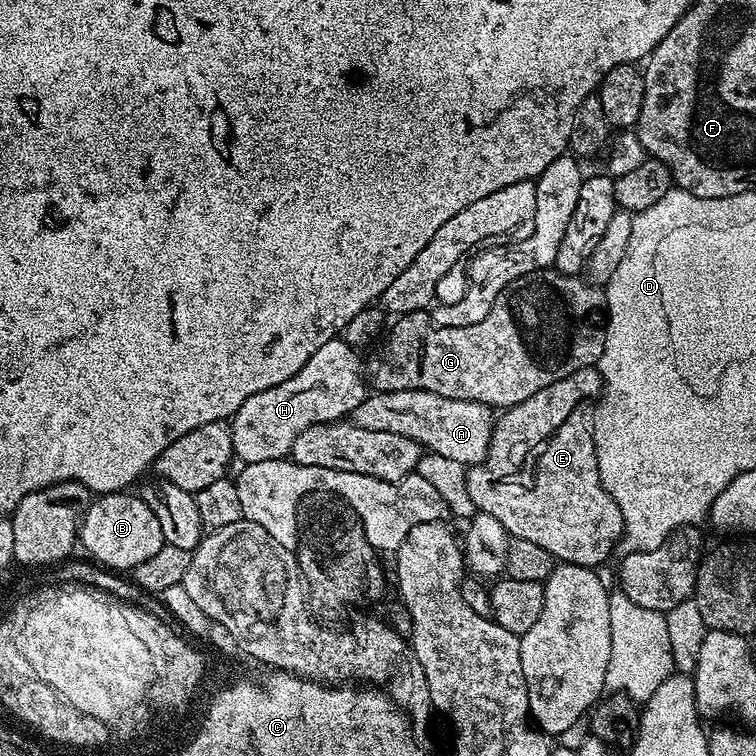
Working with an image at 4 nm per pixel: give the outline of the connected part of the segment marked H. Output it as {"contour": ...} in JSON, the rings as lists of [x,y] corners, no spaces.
{"contour":[[[343,338],[326,342],[322,350],[317,350],[314,358],[286,382],[254,394],[238,406],[236,413],[230,417],[232,430],[232,454],[241,465],[254,462],[283,460],[294,446],[294,438],[311,424],[330,424],[345,419],[365,398],[370,395],[362,360]]]}

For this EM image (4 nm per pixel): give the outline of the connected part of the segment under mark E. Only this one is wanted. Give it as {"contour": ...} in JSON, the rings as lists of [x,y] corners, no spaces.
{"contour":[[[595,367],[583,368],[574,374],[570,374],[566,378],[562,378],[558,382],[554,382],[550,386],[546,386],[546,390],[538,390],[538,394],[534,394],[530,398],[526,398],[526,402],[516,404],[513,408],[507,409],[503,413],[504,416],[495,421],[492,430],[492,441],[488,447],[486,458],[480,464],[471,465],[467,469],[466,489],[469,490],[470,498],[473,499],[473,506],[476,510],[493,515],[508,532],[512,538],[526,538],[526,542],[538,542],[538,546],[542,546],[542,550],[546,550],[557,561],[565,564],[577,564],[578,566],[586,566],[587,568],[596,570],[601,566],[600,563],[607,558],[612,552],[615,544],[621,543],[624,534],[624,523],[622,522],[622,510],[618,510],[618,502],[614,502],[614,498],[610,498],[610,494],[606,494],[606,490],[600,481],[598,474],[598,458],[596,457],[596,447],[592,441],[592,429],[586,423],[580,421],[580,416],[576,413],[576,407],[584,404],[587,400],[595,401],[601,395],[604,387],[604,380],[600,377],[599,371]]]}

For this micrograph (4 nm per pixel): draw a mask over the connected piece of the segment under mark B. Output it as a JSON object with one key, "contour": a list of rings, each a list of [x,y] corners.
{"contour":[[[131,491],[105,492],[97,495],[92,503],[83,509],[78,533],[79,543],[89,552],[96,564],[108,570],[131,570],[137,568],[146,558],[158,554],[165,544],[162,526],[154,518],[154,510],[146,506],[139,494]]]}

